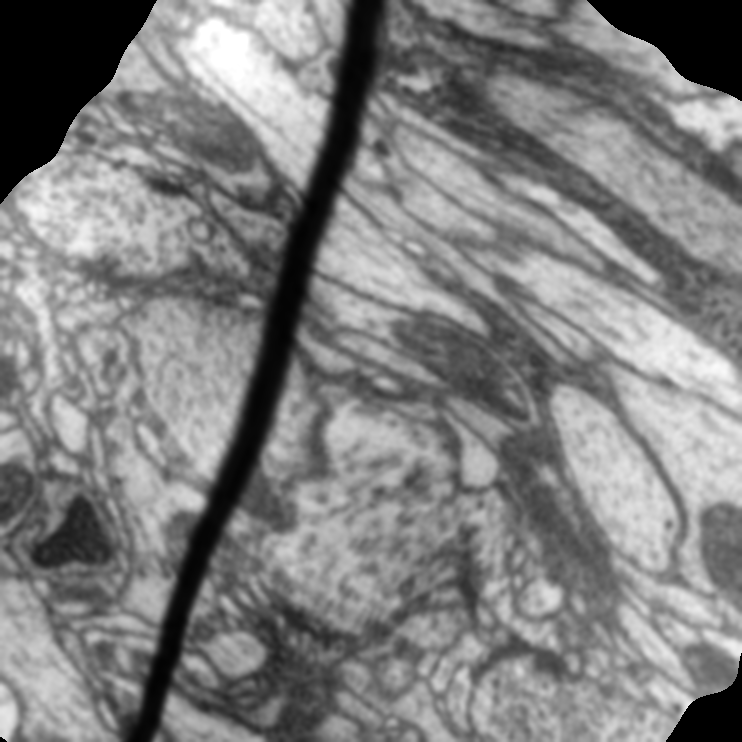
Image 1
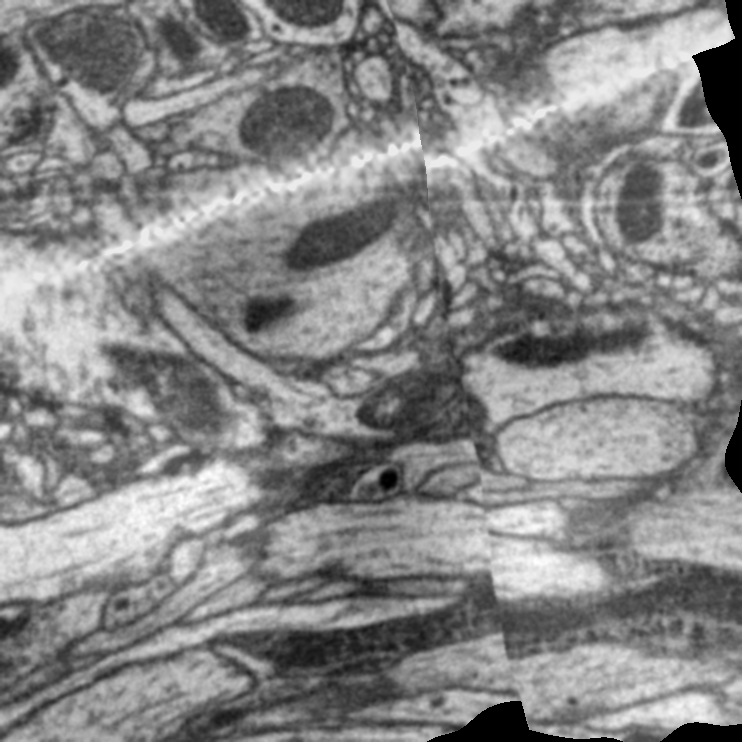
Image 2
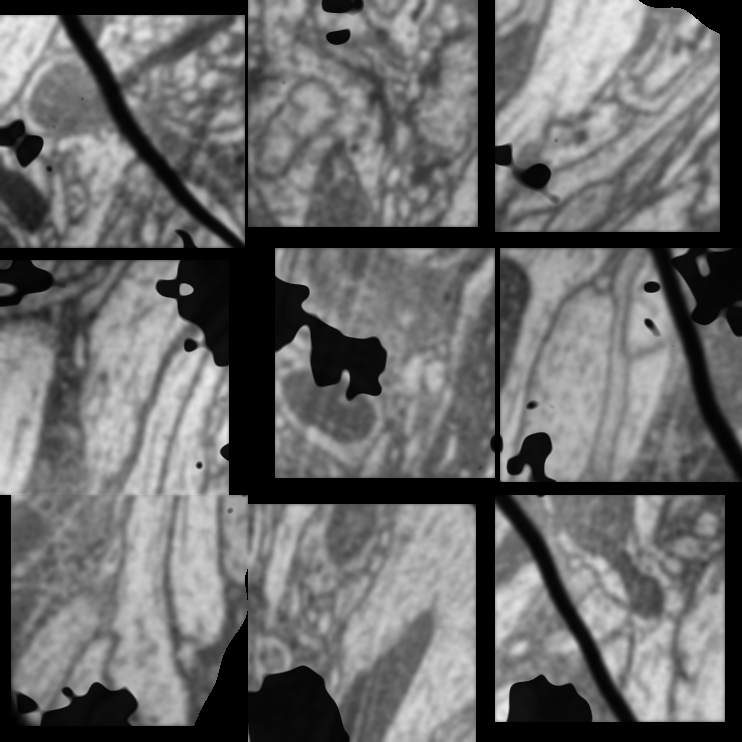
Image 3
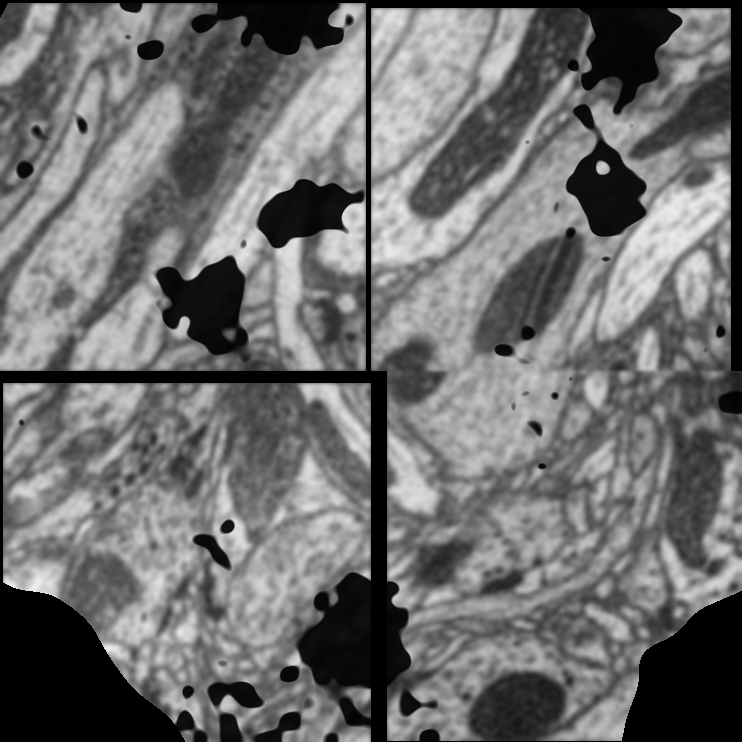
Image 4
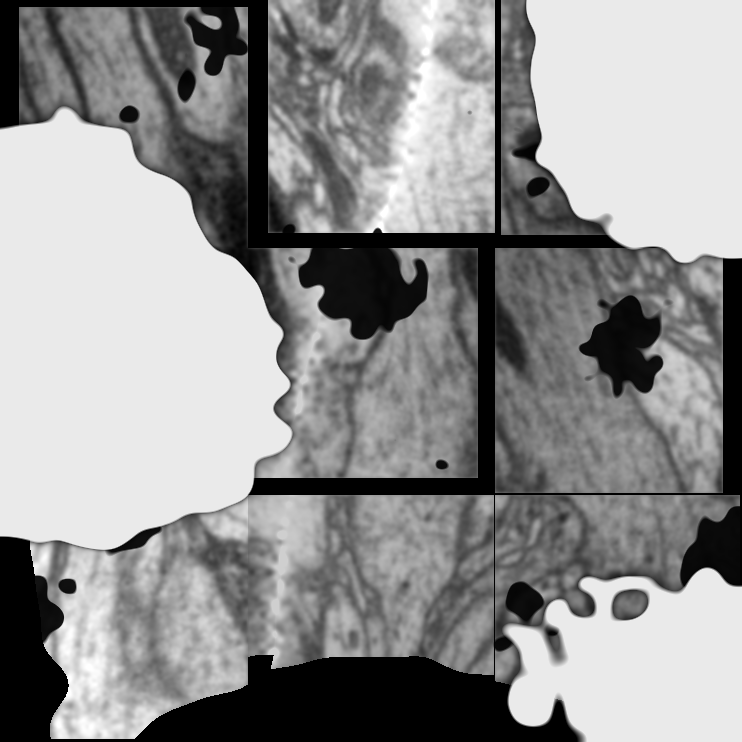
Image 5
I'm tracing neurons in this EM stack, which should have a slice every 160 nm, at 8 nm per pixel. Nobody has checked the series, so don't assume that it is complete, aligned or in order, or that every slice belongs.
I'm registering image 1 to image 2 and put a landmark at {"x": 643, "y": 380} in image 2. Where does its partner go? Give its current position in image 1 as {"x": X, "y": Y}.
{"x": 614, "y": 575}

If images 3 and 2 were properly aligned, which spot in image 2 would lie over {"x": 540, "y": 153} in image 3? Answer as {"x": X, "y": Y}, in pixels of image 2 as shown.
{"x": 36, "y": 578}

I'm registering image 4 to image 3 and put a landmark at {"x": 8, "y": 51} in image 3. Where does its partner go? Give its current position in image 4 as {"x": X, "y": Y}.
{"x": 615, "y": 706}

